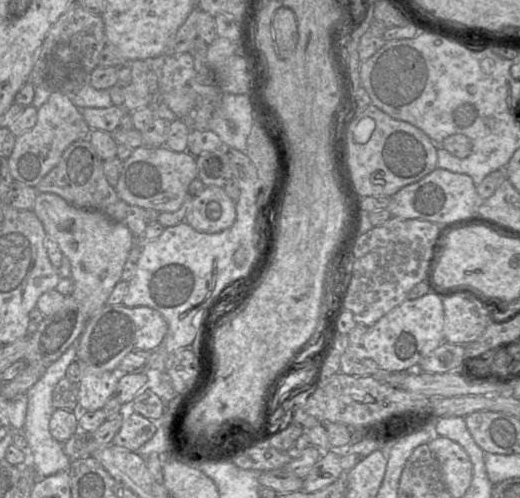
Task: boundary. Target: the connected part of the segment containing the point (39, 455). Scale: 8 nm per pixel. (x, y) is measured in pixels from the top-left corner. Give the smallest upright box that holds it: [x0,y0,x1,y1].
[22,345,77,479]

